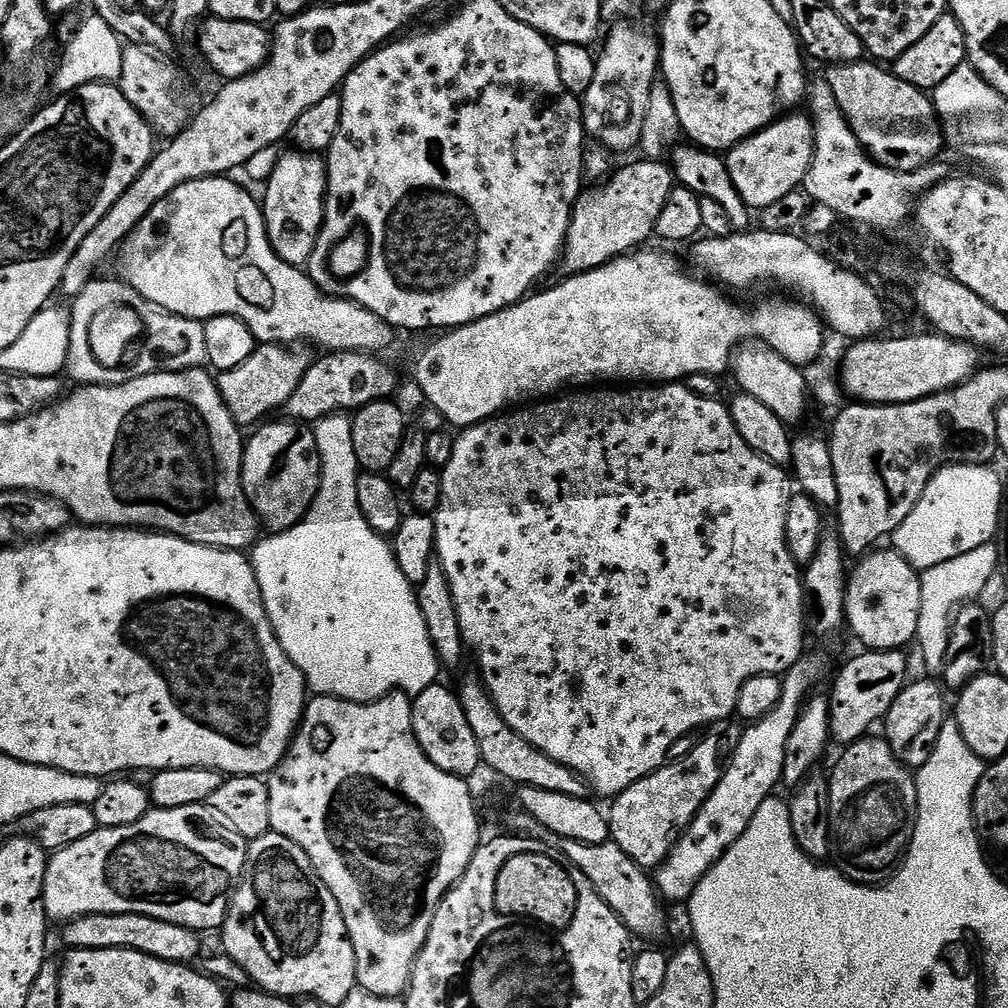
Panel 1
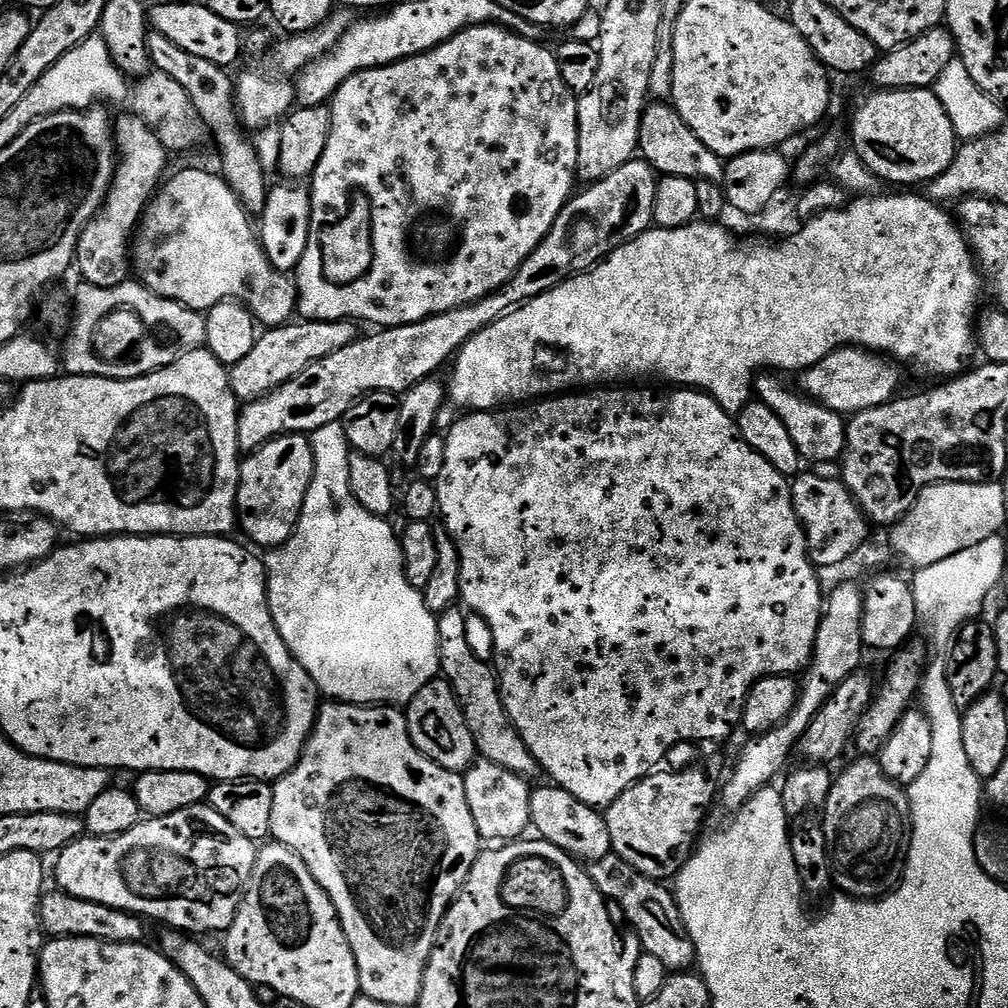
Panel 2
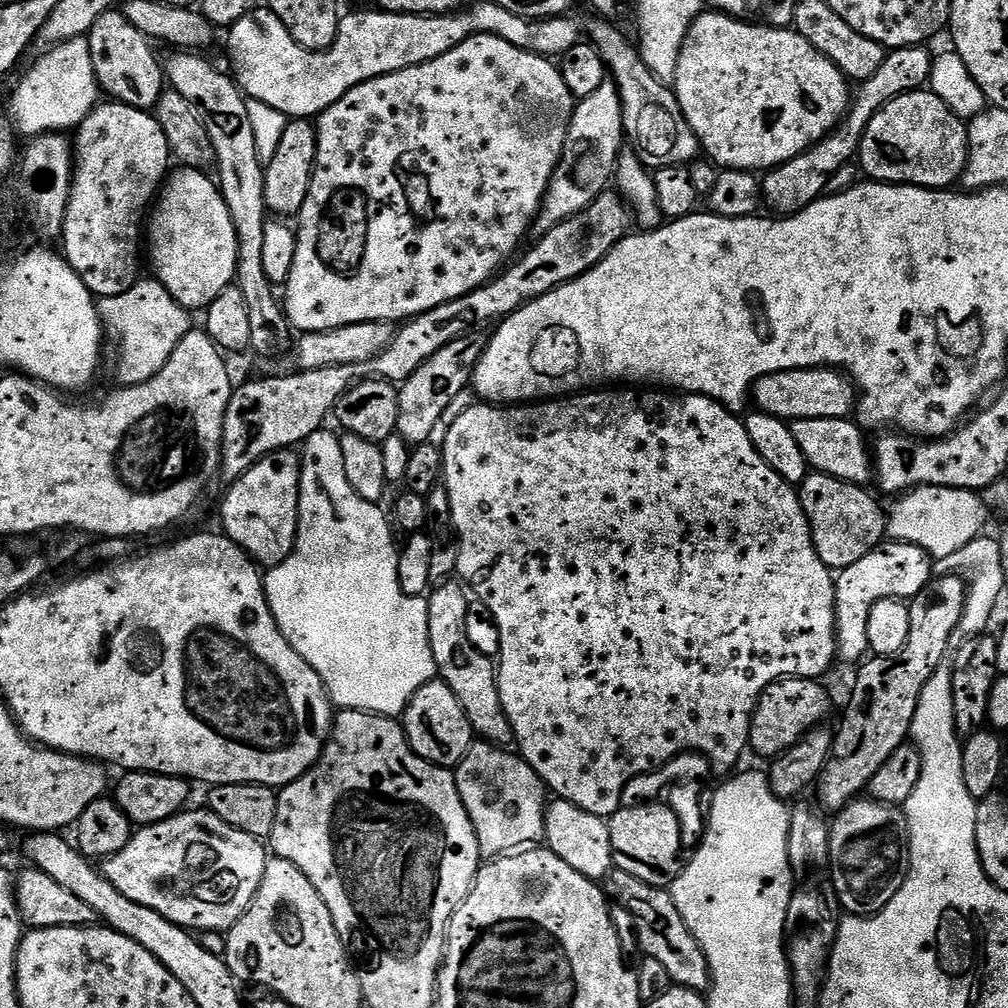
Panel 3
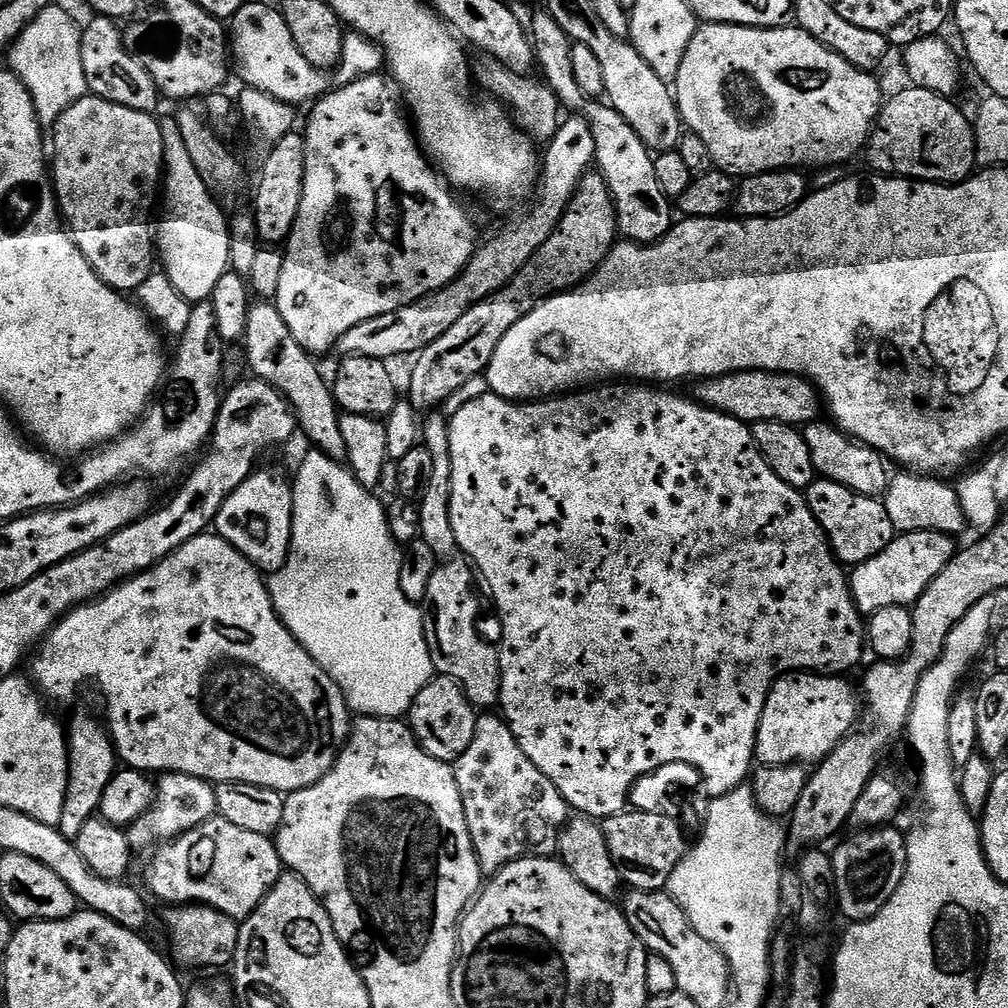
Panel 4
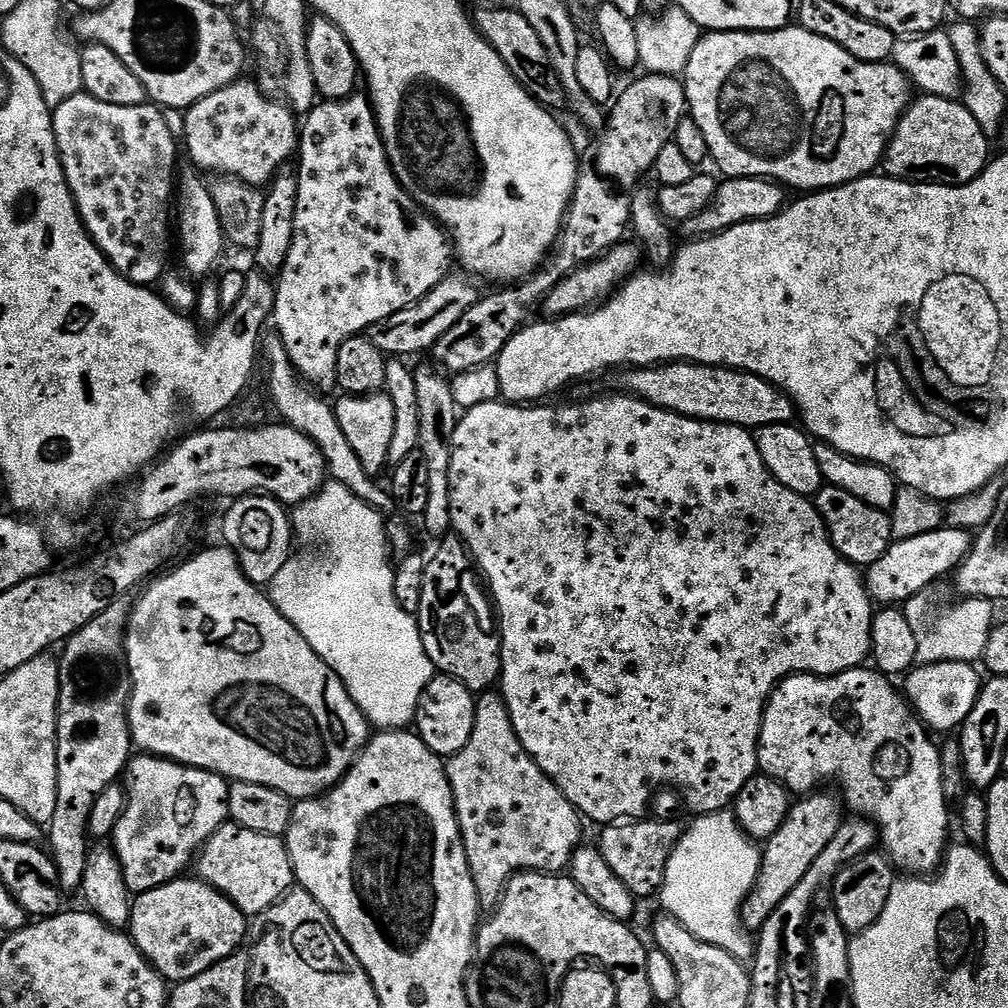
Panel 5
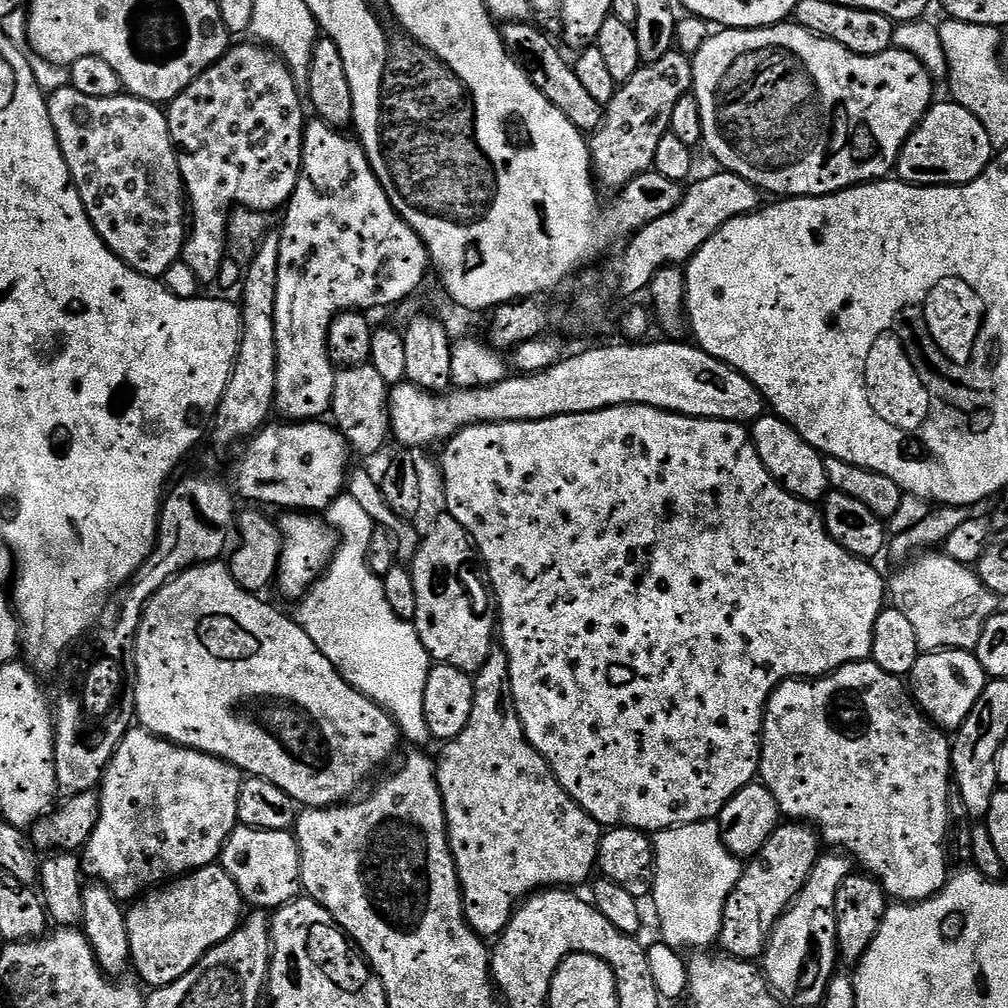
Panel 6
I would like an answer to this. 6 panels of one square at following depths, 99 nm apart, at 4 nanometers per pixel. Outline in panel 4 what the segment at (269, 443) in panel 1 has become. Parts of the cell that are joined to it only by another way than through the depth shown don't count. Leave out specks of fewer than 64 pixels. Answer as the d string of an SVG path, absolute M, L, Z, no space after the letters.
M253 471L246 482L226 498L222 510L216 515L214 528L261 573L278 571L292 549L292 484L276 472Z

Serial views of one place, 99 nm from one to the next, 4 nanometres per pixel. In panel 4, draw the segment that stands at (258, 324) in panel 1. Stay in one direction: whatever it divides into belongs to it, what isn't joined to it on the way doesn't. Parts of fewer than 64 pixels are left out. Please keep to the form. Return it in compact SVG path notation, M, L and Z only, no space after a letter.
M161 115L159 121L166 165L162 204L168 209L154 232L158 260L178 294L190 302L204 302L211 297L214 286L218 286L218 278L230 268L230 220L227 215L224 217L225 209L208 192L206 182L202 182L202 174L198 174L186 151L186 142L182 142L182 130L178 130L175 115Z

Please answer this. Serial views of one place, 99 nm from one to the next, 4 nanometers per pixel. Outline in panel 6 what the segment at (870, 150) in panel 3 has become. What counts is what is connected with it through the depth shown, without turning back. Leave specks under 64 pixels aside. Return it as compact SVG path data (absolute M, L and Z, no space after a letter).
M953 102L933 103L900 151L895 175L917 186L959 186L978 179L992 161L994 149L982 122L970 110Z

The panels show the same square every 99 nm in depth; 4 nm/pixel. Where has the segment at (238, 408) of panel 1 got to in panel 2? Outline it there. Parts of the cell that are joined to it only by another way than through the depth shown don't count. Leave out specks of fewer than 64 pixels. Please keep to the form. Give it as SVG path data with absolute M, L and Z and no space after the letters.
M304 320L289 322L279 326L272 326L265 334L257 335L254 350L242 358L242 362L231 365L228 381L232 387L232 393L236 395L237 401L247 402L262 398L270 390L290 382L306 366L350 346L357 339L357 325L347 320Z

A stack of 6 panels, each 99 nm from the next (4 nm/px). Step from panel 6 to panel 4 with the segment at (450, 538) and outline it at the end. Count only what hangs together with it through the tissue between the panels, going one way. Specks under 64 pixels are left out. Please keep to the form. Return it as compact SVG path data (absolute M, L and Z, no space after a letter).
M456 559L441 563L430 578L423 609L426 642L432 655L433 669L453 680L464 691L473 708L492 710L500 703L500 649L495 643L487 644L480 637L480 628L476 625L480 604L472 585L474 572L463 559Z

